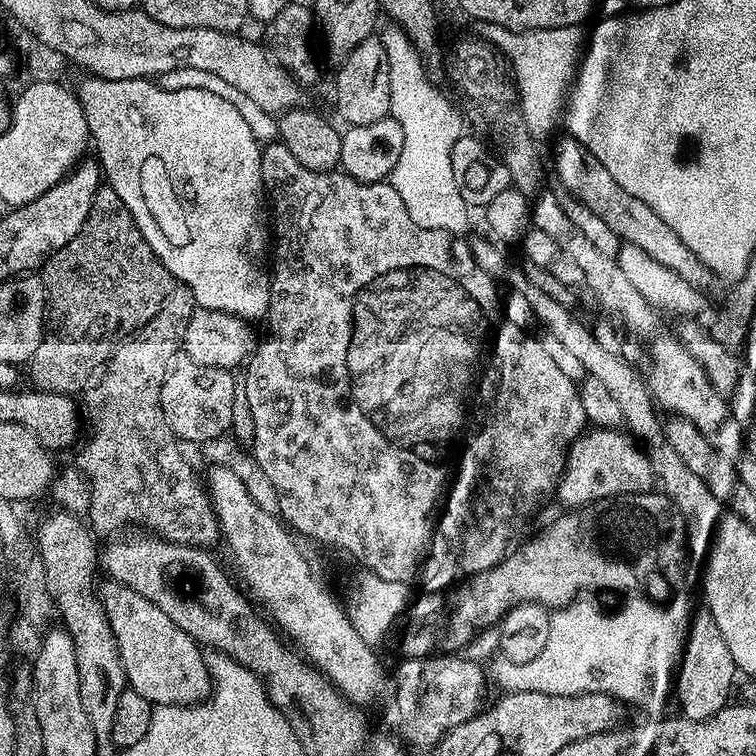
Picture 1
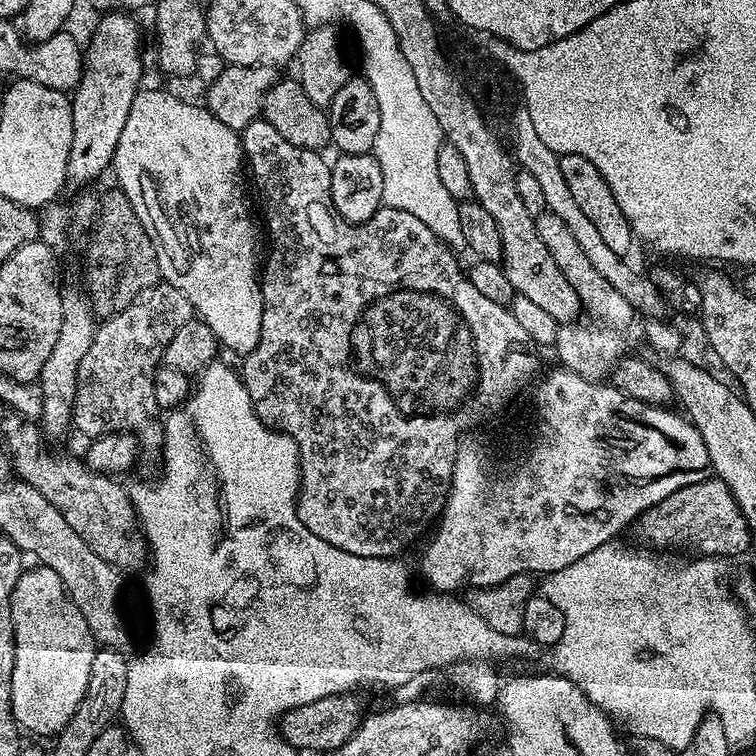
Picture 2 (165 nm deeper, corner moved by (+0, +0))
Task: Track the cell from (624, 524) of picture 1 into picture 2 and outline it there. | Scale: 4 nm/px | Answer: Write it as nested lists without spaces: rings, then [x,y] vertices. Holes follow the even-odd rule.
[[[697,478],[692,484],[682,486],[682,490],[674,490],[674,494],[662,498],[662,502],[650,506],[650,510],[640,515],[634,531],[645,540],[641,540],[645,545],[656,550],[668,550],[664,548],[688,548],[696,544],[697,553],[729,558],[742,555],[754,544],[750,526],[730,492],[730,486],[715,478],[704,479],[708,478]]]

